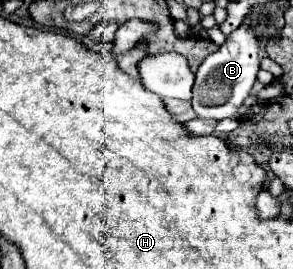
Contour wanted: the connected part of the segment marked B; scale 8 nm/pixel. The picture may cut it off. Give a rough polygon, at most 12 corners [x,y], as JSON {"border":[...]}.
{"border":[[242,23],[196,71],[198,119],[236,119],[260,71]]}

